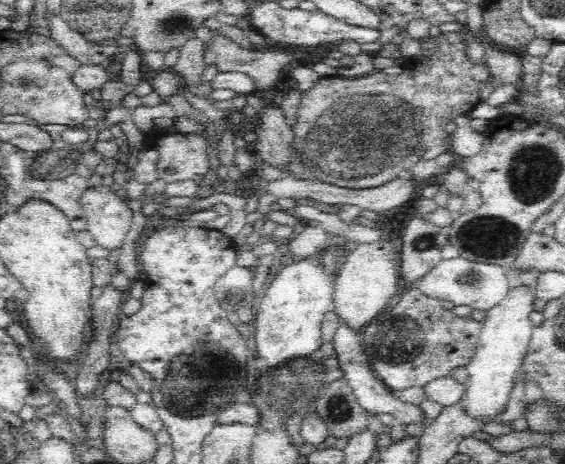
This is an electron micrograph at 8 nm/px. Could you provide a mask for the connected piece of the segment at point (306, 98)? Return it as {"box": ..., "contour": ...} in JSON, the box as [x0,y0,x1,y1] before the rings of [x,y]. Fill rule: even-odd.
{"box":[292,29,491,189],"contour":[[[466,29],[465,32],[448,32],[436,38],[430,38],[423,41],[423,49],[417,58],[412,58],[411,61],[406,61],[403,71],[397,77],[389,77],[385,74],[374,73],[368,74],[360,78],[321,78],[314,87],[310,87],[308,91],[303,93],[302,103],[296,115],[296,123],[294,125],[294,137],[292,147],[297,158],[301,159],[301,164],[307,167],[313,178],[317,181],[345,189],[373,189],[388,184],[391,180],[398,178],[402,171],[411,170],[418,162],[436,159],[442,153],[451,152],[452,141],[451,133],[446,131],[446,125],[456,122],[458,117],[468,115],[481,103],[482,91],[488,86],[491,81],[490,67],[487,61],[483,58],[482,61],[472,61],[468,55],[468,41],[473,38],[472,32]]]}

